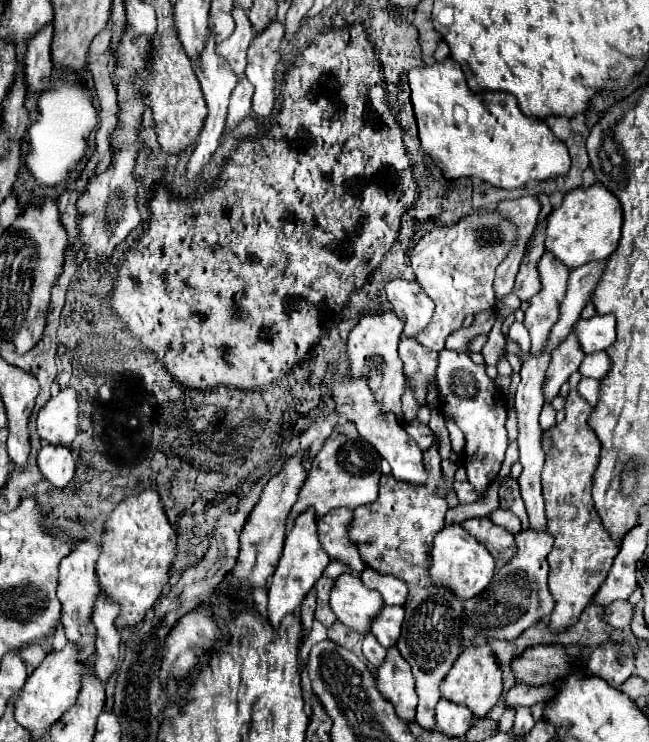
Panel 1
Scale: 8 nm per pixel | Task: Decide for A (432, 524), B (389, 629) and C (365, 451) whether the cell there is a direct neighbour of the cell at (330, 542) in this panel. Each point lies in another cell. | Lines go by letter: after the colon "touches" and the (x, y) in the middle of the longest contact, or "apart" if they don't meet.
A: touches (354, 541)
B: apart
C: touches (336, 507)

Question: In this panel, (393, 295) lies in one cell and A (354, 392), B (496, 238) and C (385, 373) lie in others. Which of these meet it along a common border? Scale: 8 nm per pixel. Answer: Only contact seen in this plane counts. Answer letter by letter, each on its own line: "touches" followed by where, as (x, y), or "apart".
A: apart
B: touches (432, 307)
C: touches (401, 319)

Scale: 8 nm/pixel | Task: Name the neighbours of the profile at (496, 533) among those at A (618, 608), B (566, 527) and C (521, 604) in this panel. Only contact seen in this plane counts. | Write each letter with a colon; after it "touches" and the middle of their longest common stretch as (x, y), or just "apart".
A: apart
B: apart
C: touches (513, 552)

